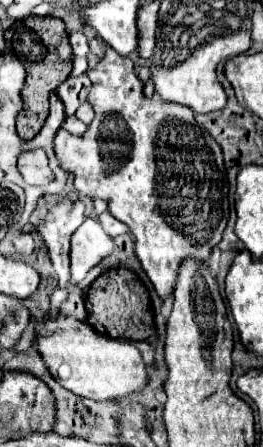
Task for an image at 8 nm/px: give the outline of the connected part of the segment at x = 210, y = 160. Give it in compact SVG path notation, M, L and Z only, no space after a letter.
M107 48L103 58L97 62L95 68L91 68L87 72L89 80L91 80L91 92L89 92L89 104L93 106L93 112L95 112L95 120L91 122L91 126L87 128L87 132L83 136L73 136L65 129L60 128L55 136L55 154L57 154L57 160L61 164L61 168L65 168L69 174L73 174L73 186L77 192L81 194L87 194L91 198L101 198L109 204L109 212L119 218L121 222L125 222L131 230L131 234L135 236L135 254L143 266L143 270L147 272L149 280L153 282L157 294L161 298L165 298L167 294L173 292L173 286L177 282L177 268L181 264L181 260L185 258L199 258L199 260L207 260L209 254L211 254L211 248L215 244L219 244L221 240L221 234L227 226L227 218L229 218L229 182L227 182L227 172L225 172L225 164L223 164L223 152L219 152L219 148L215 146L215 142L205 136L207 130L195 120L195 112L183 104L177 104L177 102L167 102L163 100L157 92L153 92L153 96L145 96L145 84L141 82L141 78L137 76L135 72L135 66L129 58L125 56L119 56L117 52L113 52L113 48Z

